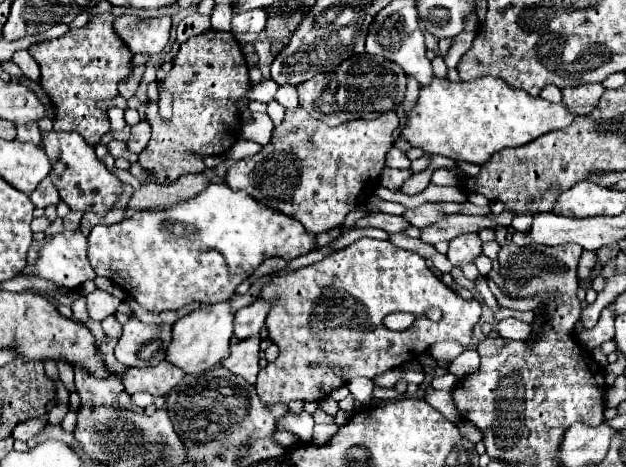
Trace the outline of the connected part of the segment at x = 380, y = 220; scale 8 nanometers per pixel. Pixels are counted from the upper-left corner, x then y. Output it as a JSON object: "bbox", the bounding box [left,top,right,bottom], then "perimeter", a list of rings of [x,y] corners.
{"bbox":[357,214,411,234],"perimeter":[[[371,214],[371,216],[365,216],[361,218],[357,224],[357,228],[367,228],[367,226],[375,226],[375,228],[381,228],[381,230],[387,230],[389,234],[393,232],[405,232],[411,224],[403,218],[403,216],[391,216],[391,214]]]}

